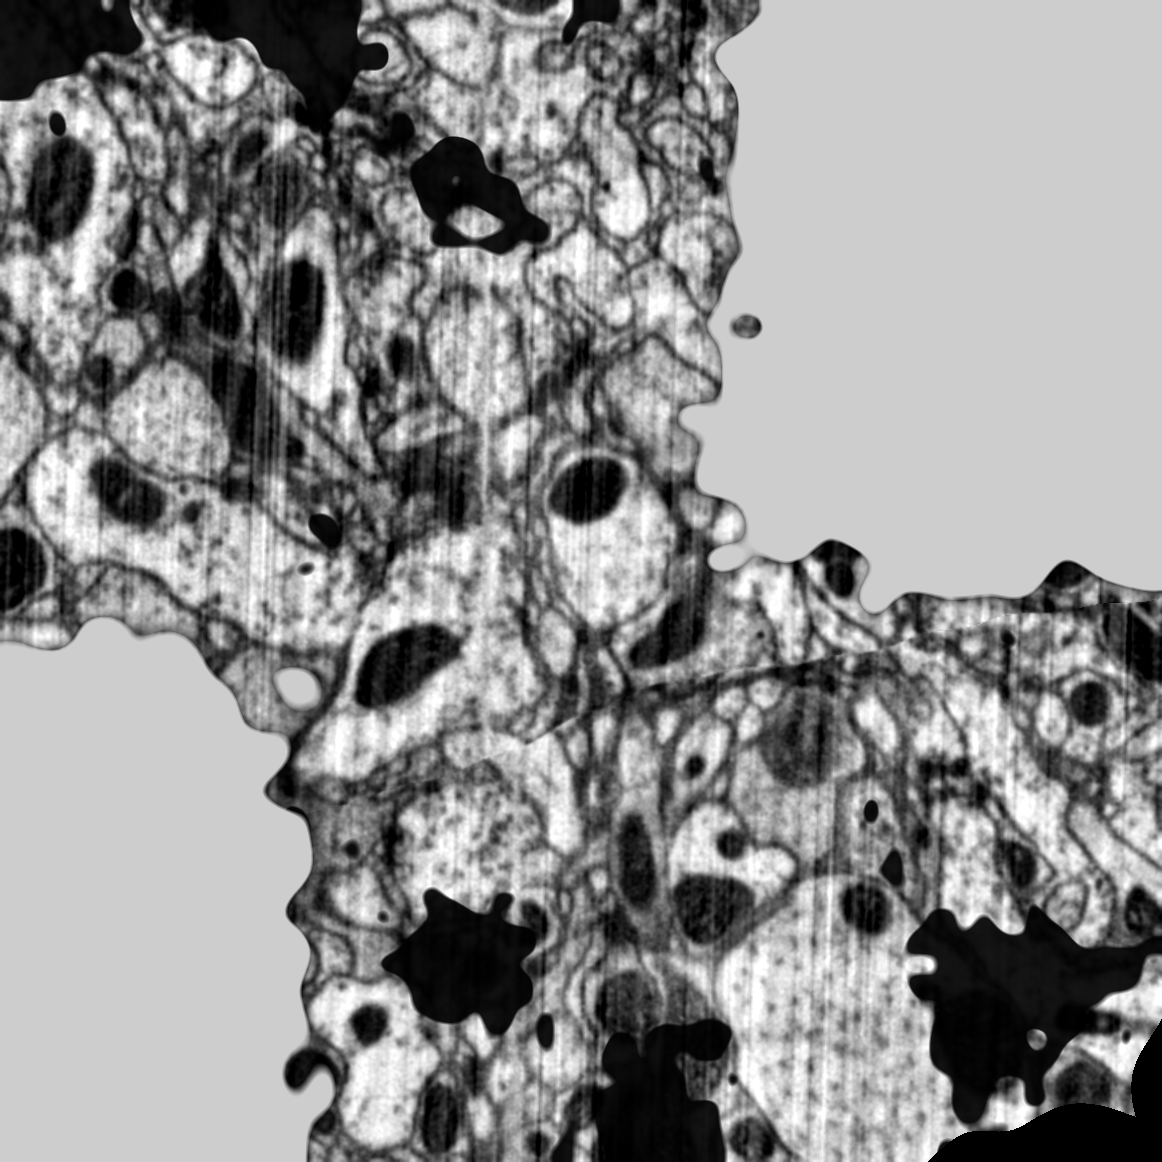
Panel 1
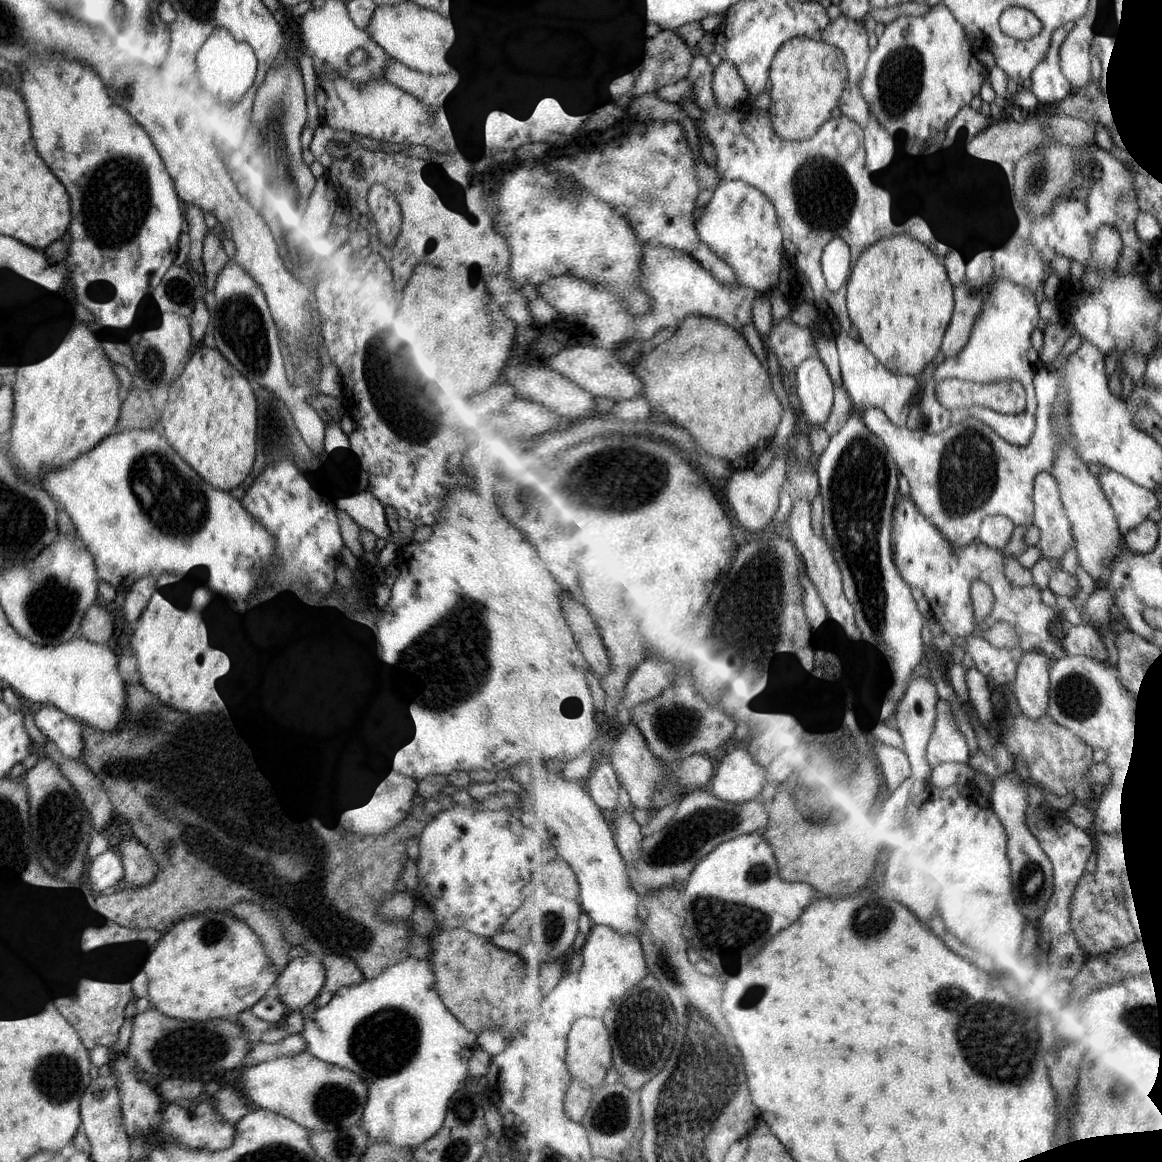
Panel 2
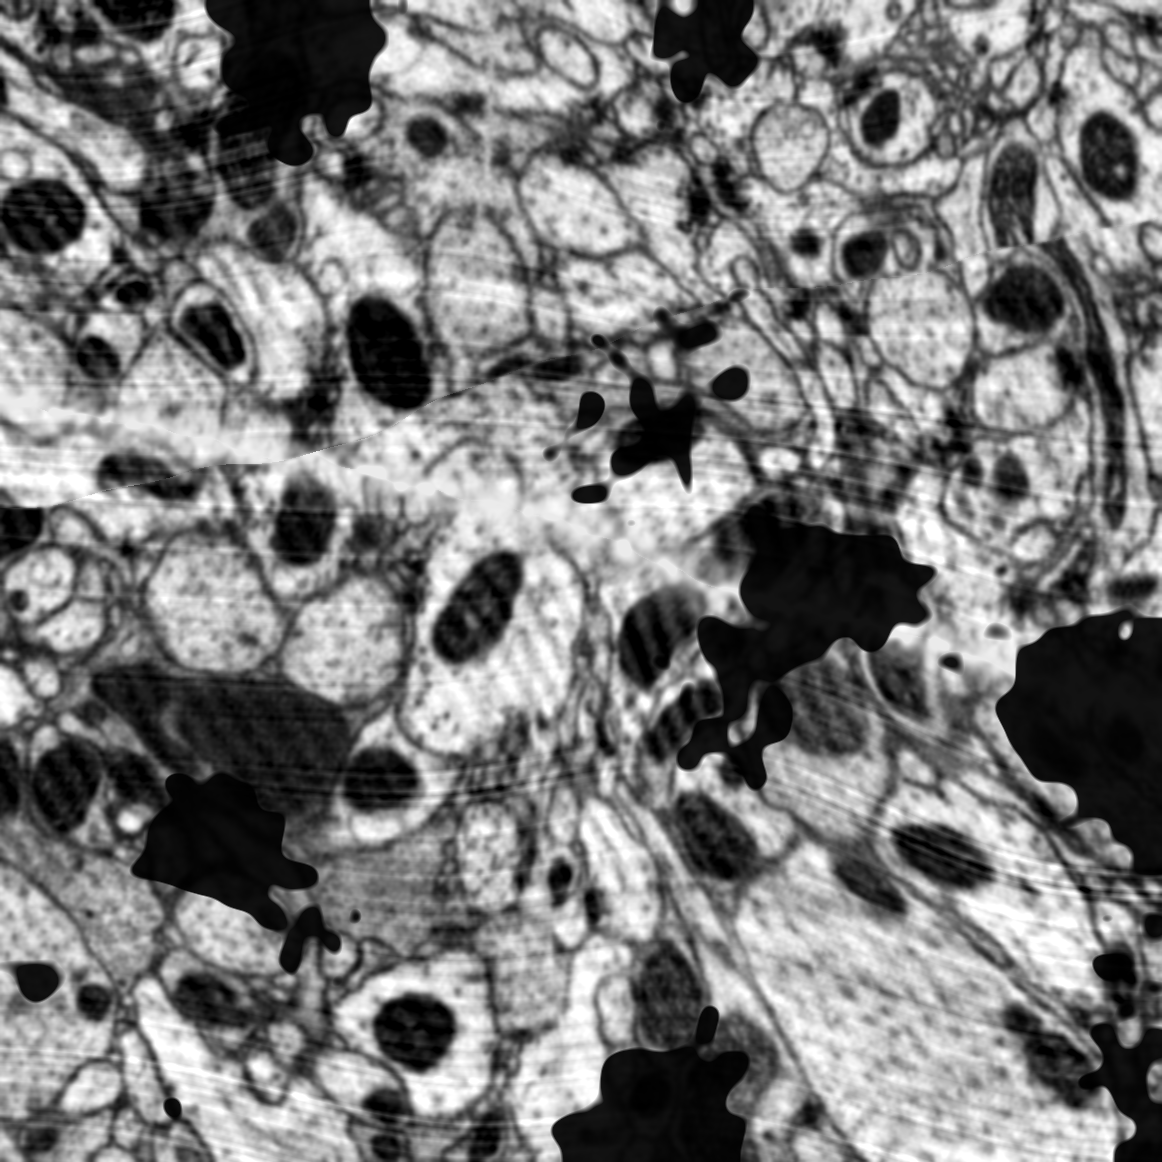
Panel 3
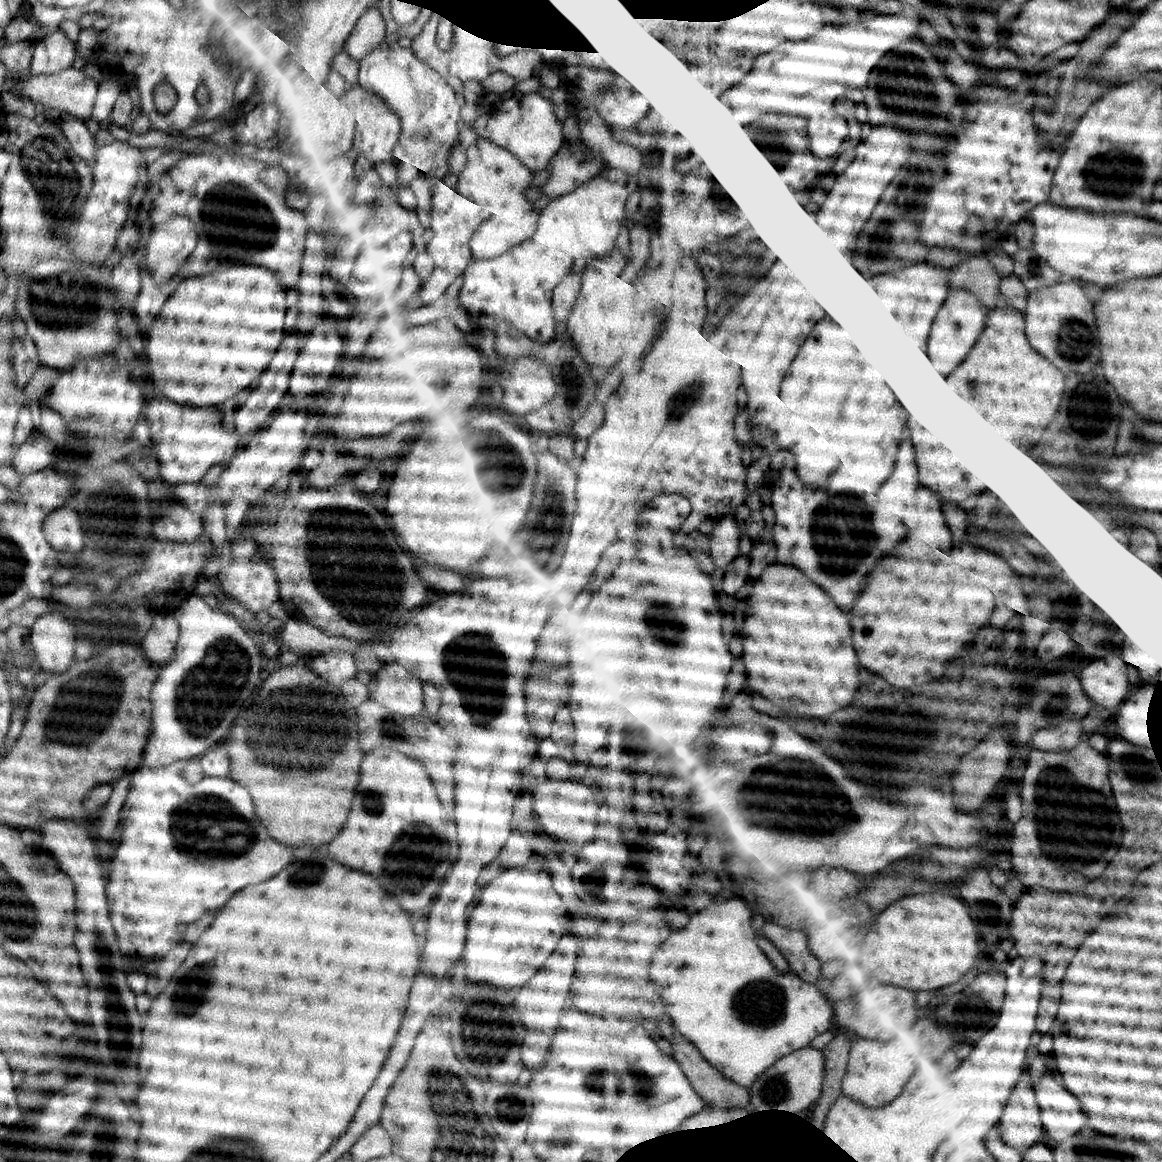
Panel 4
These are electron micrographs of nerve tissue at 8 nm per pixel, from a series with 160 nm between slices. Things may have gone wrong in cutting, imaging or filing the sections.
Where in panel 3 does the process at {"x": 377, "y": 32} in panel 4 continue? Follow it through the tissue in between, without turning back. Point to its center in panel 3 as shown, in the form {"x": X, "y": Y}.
{"x": 810, "y": 61}

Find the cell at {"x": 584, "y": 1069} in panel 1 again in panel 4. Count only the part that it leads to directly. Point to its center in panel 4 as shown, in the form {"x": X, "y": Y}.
{"x": 540, "y": 1003}

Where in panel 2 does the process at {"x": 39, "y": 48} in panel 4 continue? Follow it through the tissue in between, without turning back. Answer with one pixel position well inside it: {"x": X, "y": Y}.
{"x": 1048, "y": 82}

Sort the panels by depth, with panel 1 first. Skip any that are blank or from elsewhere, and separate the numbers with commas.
1, 2, 3, 4

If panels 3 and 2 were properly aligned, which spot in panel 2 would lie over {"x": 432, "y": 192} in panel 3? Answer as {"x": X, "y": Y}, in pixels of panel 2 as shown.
{"x": 409, "y": 226}

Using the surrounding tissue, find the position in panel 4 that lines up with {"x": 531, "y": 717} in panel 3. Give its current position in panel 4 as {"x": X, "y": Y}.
{"x": 617, "y": 741}

